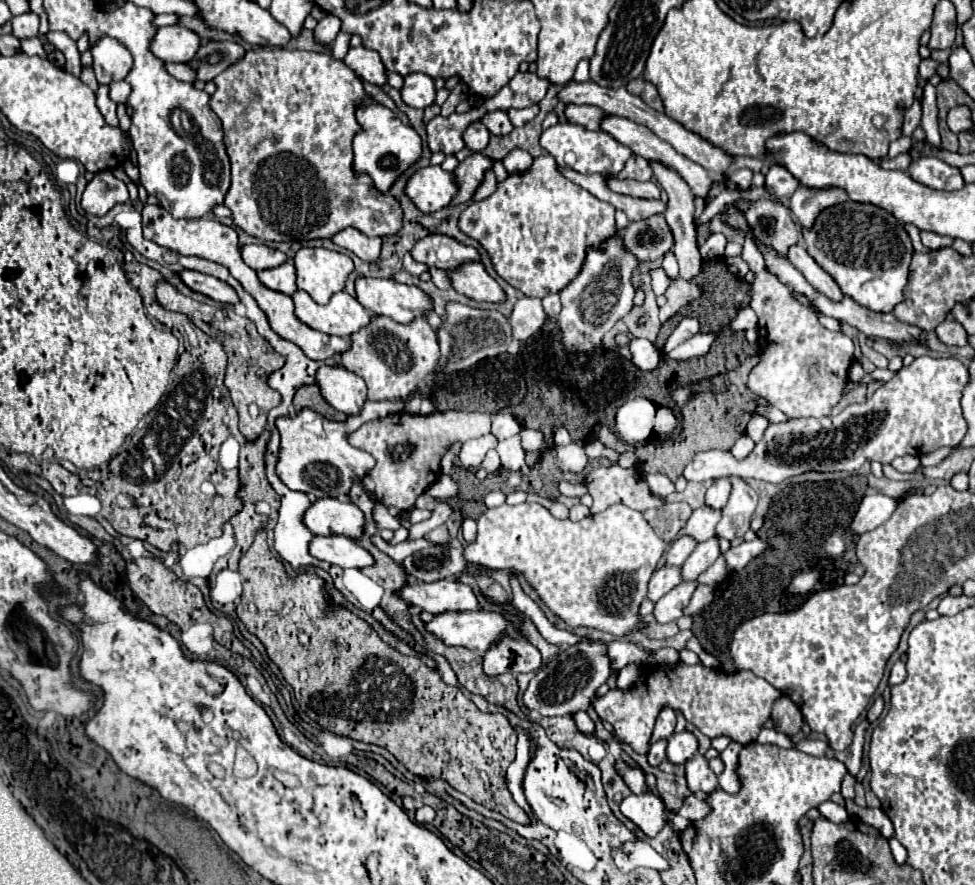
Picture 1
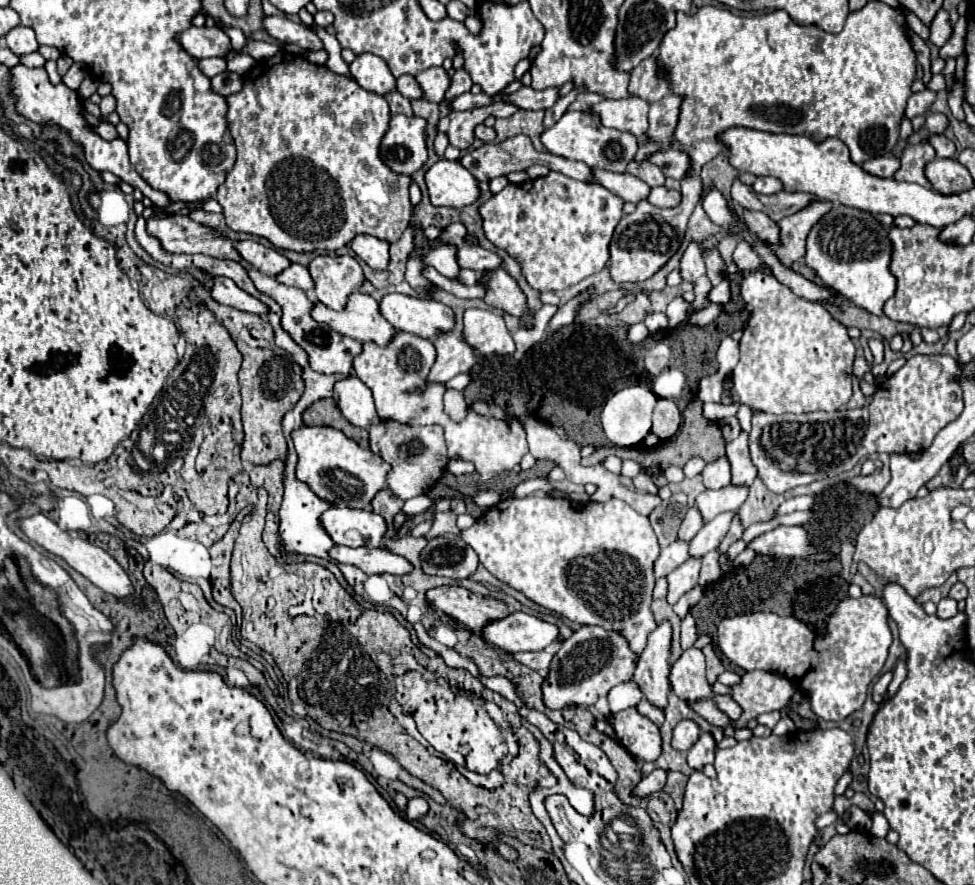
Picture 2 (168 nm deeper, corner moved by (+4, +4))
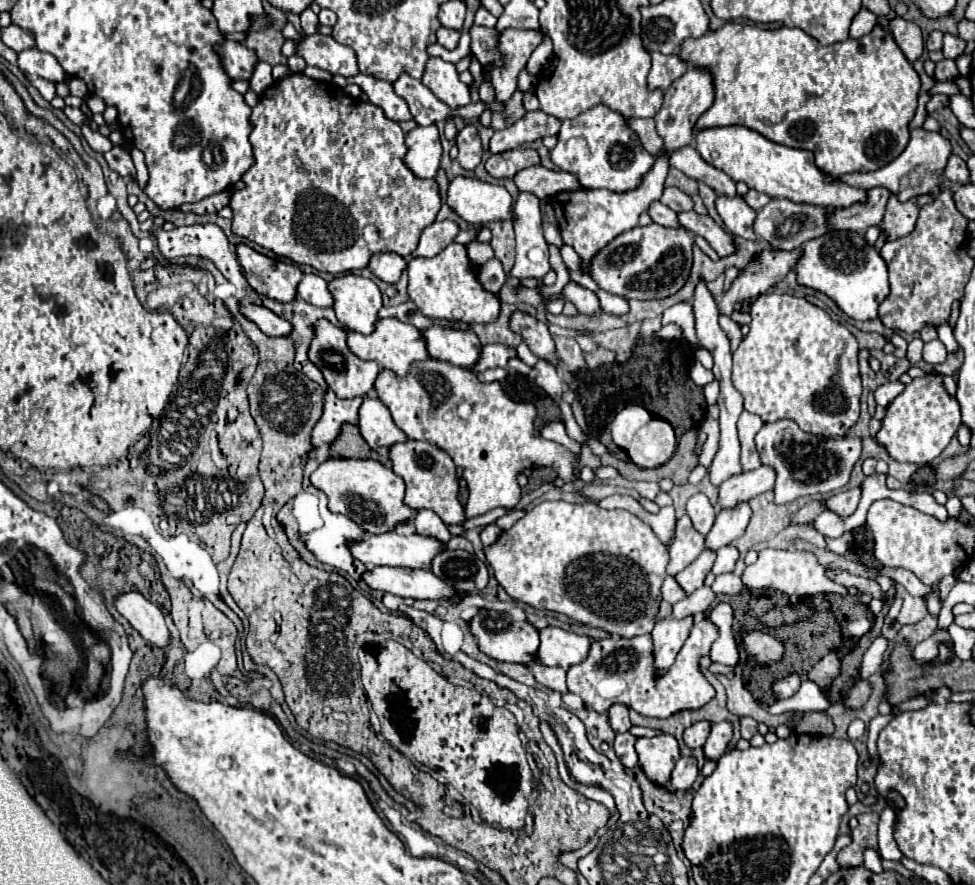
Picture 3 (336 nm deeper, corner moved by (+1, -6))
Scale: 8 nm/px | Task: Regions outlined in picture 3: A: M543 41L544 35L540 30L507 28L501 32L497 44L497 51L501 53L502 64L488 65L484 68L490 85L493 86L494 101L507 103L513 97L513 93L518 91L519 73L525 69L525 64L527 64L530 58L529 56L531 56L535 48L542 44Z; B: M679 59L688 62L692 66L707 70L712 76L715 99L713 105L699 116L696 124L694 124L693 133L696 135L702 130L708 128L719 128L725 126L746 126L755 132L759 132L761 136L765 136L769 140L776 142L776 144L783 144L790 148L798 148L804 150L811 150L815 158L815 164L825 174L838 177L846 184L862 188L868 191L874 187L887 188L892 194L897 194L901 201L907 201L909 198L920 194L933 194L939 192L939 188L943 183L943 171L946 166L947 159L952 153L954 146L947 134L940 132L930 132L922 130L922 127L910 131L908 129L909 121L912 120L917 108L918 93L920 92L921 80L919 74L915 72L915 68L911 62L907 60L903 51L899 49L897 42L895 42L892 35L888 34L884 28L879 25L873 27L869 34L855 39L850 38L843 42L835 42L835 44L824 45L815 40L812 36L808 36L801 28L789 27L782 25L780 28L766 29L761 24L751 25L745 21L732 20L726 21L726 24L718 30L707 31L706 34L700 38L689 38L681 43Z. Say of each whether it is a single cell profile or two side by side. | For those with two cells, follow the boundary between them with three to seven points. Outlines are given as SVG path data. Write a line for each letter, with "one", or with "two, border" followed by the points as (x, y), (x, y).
A: one
B: two, border (910, 131), (906, 145), (889, 163), (871, 171), (852, 171), (844, 173), (839, 177)

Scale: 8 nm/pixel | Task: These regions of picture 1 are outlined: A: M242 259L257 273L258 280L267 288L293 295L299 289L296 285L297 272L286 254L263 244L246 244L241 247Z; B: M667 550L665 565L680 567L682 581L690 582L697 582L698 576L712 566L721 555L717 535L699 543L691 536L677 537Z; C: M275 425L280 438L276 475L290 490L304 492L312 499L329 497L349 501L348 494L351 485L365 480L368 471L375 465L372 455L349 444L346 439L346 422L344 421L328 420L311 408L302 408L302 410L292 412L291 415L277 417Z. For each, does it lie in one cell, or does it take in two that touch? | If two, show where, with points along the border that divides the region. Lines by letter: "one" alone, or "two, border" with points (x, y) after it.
A: two, border (288, 260), (277, 266), (262, 269), (257, 273)
B: two, border (697, 543), (688, 555), (680, 567)
C: one

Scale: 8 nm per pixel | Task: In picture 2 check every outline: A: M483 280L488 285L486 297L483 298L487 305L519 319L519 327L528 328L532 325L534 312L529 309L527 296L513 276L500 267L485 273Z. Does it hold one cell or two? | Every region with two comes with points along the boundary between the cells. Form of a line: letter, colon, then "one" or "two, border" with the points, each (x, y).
A: one

